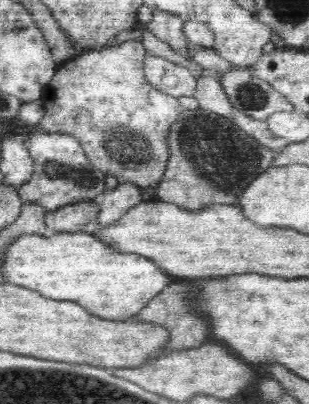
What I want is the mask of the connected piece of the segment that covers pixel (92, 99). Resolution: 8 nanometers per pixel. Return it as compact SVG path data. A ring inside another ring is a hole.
M139 39L126 40L115 46L106 45L100 49L88 49L82 52L78 57L67 60L62 63L56 70L51 82L48 84L43 95L42 104L44 106L44 115L36 125L36 128L42 130L46 134L65 134L72 136L83 148L86 158L91 162L91 165L99 169L105 176L115 177L119 183L133 184L136 188L147 188L151 184L155 184L162 180L163 173L166 172L167 162L171 158L170 148L170 126L178 120L178 116L183 112L183 107L178 98L170 97L168 94L161 92L159 89L149 84L149 81L144 75L144 60L146 57L145 48Z

